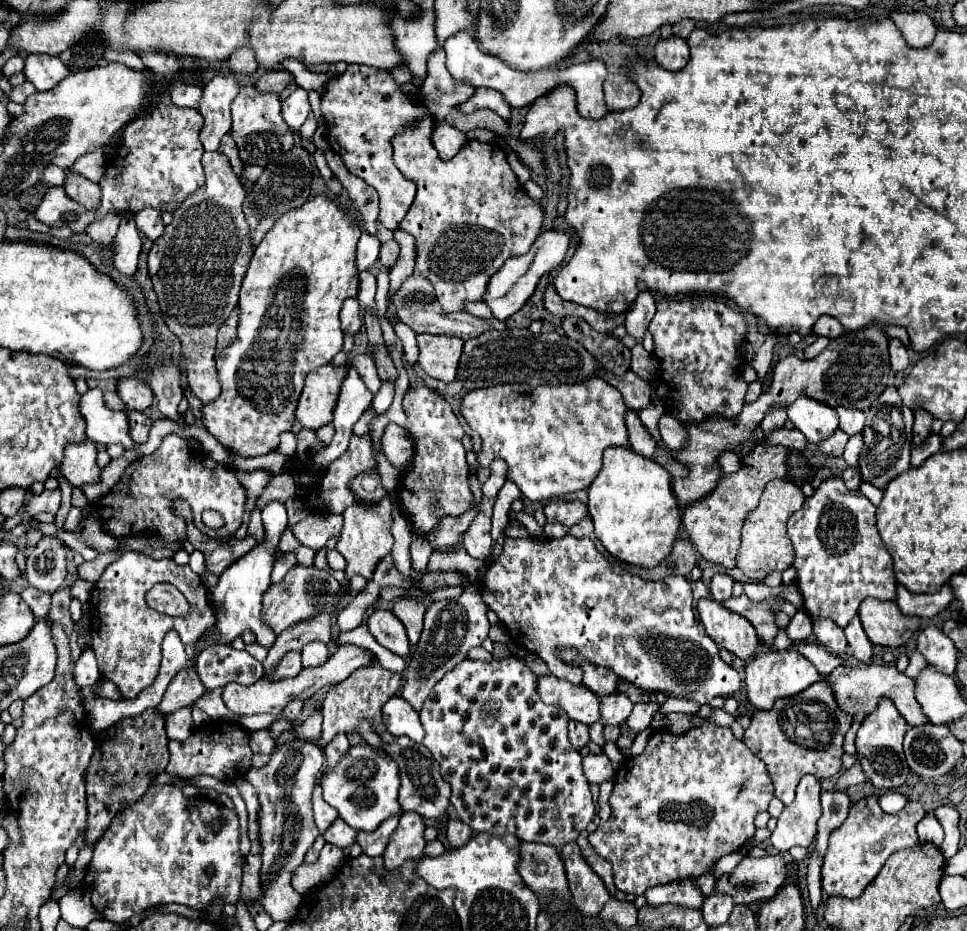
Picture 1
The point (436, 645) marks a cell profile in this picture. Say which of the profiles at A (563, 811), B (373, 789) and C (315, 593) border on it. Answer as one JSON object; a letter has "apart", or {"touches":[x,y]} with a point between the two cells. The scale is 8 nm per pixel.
{"A":{"touches":[439,681]},"B":"apart","C":"apart"}

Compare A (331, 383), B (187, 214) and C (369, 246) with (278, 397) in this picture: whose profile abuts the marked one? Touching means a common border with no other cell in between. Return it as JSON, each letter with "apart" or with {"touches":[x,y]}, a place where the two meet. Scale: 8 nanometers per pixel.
{"A":{"touches":[303,388]},"B":{"touches":[217,379]},"C":{"touches":[356,253]}}

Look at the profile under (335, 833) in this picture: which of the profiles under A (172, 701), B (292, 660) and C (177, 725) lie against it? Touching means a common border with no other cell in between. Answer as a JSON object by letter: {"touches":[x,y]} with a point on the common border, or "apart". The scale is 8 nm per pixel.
{"A":"apart","B":"apart","C":"apart"}

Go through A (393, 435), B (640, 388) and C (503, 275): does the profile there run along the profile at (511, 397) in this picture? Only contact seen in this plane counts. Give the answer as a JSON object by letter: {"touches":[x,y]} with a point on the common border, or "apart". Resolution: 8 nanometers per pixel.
{"A":"apart","B":{"touches":[621,397]},"C":"apart"}

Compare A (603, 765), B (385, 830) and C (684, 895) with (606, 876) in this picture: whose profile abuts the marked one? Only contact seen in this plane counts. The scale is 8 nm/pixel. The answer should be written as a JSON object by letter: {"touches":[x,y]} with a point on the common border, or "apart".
{"A":"apart","B":"apart","C":"apart"}

